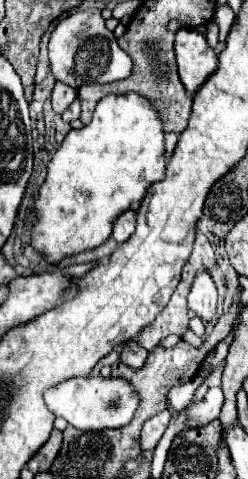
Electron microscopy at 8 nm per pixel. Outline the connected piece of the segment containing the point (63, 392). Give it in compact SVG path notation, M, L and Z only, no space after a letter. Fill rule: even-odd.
M77 377L77 379L61 381L59 385L53 385L51 389L47 389L45 403L57 417L63 417L69 425L85 431L97 431L97 429L127 425L133 419L139 399L133 393L131 385L123 379Z

